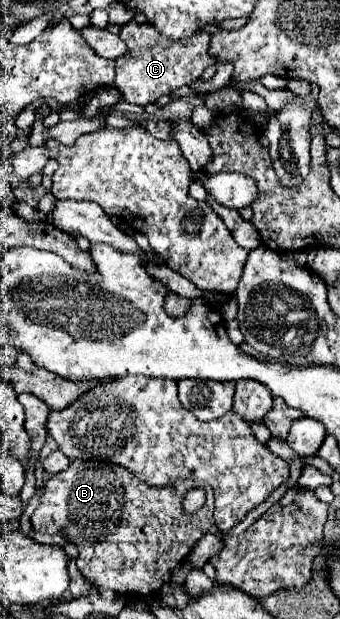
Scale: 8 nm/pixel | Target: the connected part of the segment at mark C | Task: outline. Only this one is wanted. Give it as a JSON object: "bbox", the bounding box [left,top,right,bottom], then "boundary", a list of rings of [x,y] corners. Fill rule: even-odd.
{"bbox":[115,20,215,104],"boundary":[[[135,20],[121,26],[121,40],[127,44],[127,52],[115,60],[115,88],[121,90],[121,96],[131,104],[155,102],[159,96],[171,94],[173,90],[187,86],[203,74],[203,70],[215,60],[207,54],[209,34],[193,34],[185,40],[165,38],[151,24],[137,24]]]}

